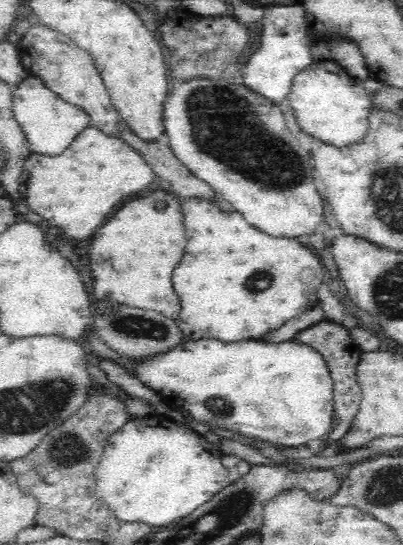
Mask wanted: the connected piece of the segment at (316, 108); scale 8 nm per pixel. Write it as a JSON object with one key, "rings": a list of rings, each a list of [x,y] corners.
{"rings":[[[333,59],[314,61],[308,68],[294,76],[287,100],[300,130],[331,147],[352,147],[361,143],[370,130],[370,110],[373,108],[371,96],[366,94],[362,81],[349,76],[349,73],[346,73]]]}

